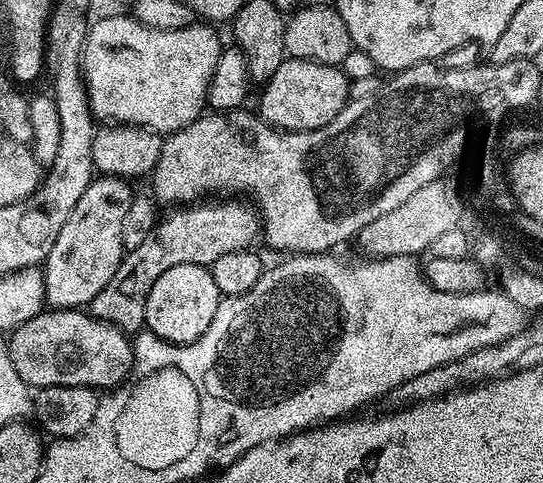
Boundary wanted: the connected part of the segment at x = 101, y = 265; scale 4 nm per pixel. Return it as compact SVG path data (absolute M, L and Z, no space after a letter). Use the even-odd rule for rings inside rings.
M95 176L84 195L80 195L80 203L72 207L72 215L60 227L60 235L56 235L56 243L52 243L42 269L45 304L51 310L81 310L90 306L92 299L108 287L112 275L116 275L116 267L120 267L124 256L124 215L135 196L126 185L129 184L121 177Z

